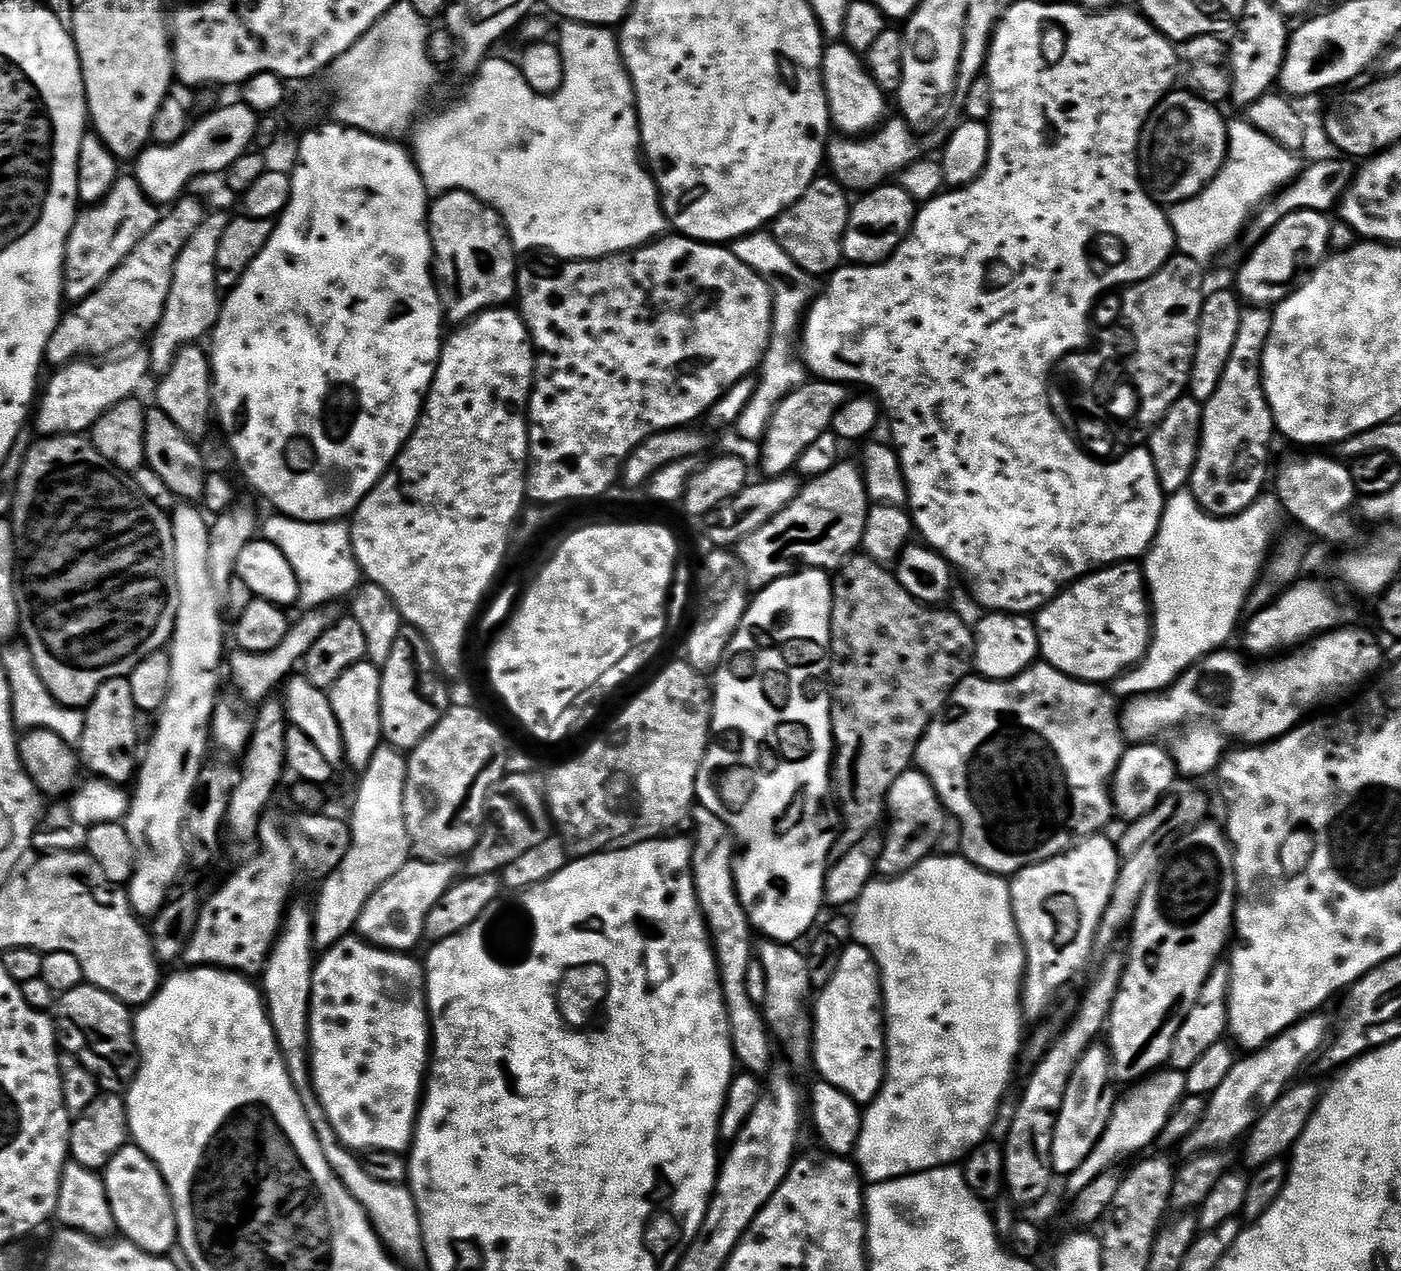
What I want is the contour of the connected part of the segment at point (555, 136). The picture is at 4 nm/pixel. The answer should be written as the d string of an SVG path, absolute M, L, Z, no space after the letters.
M561 23L558 47L564 59L564 77L562 86L553 96L543 96L534 90L522 78L519 67L508 60L489 58L480 65L480 69L471 77L464 97L453 108L444 108L433 116L428 116L412 132L410 151L418 170L424 179L429 194L445 192L468 192L477 196L483 204L488 204L497 214L508 231L512 244L521 253L547 254L557 260L600 260L604 256L613 256L616 252L632 252L644 244L665 235L666 217L660 205L660 190L645 161L642 159L640 143L640 119L636 113L636 92L632 88L632 79L628 76L628 68L621 57L619 37L610 28L590 26L589 24Z

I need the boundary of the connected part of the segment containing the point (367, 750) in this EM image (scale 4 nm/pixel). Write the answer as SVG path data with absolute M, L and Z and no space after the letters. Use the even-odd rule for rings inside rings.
M365 662L358 666L350 666L338 682L328 692L328 701L334 710L334 718L338 718L338 726L342 730L342 742L344 743L344 758L347 767L363 770L374 758L374 750L382 742L380 735L380 685L381 669L371 662Z

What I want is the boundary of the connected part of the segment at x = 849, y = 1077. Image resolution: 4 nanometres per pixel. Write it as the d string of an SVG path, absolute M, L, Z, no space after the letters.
M853 942L842 954L838 970L834 970L828 985L819 989L814 1000L814 1068L820 1071L819 1079L823 1083L838 1086L838 1090L850 1094L856 1104L867 1106L884 1084L885 1063L880 967L870 950Z

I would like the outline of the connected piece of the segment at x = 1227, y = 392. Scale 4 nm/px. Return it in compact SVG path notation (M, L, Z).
M1268 310L1241 311L1238 322L1238 334L1234 341L1234 350L1230 350L1230 358L1226 361L1226 370L1222 370L1222 382L1218 382L1218 390L1208 400L1203 401L1204 417L1202 418L1202 434L1198 462L1192 471L1190 491L1205 512L1213 516L1238 516L1265 491L1264 479L1268 476L1268 443L1274 437L1272 411L1264 393L1264 375L1262 374L1262 358L1266 350L1266 342L1272 329L1272 312Z

